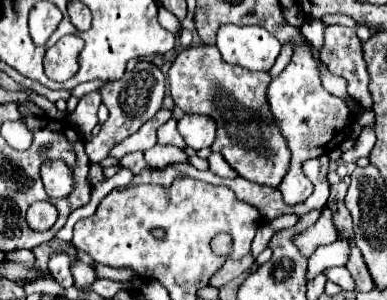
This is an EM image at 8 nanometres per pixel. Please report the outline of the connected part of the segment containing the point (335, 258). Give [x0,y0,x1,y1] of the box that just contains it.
[307,239,349,282]

